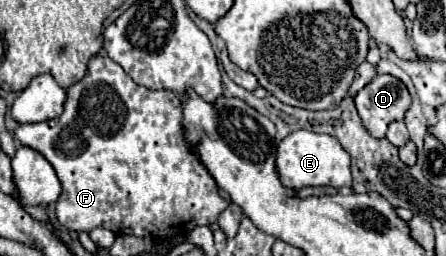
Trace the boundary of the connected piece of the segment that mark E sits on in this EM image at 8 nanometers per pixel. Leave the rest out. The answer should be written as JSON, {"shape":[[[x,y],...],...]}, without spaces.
{"shape":[[[294,131],[290,137],[280,141],[276,151],[276,169],[280,173],[282,185],[290,189],[302,189],[308,185],[332,185],[336,189],[352,183],[350,177],[350,155],[342,149],[340,141],[332,135],[322,135],[314,131]]]}

